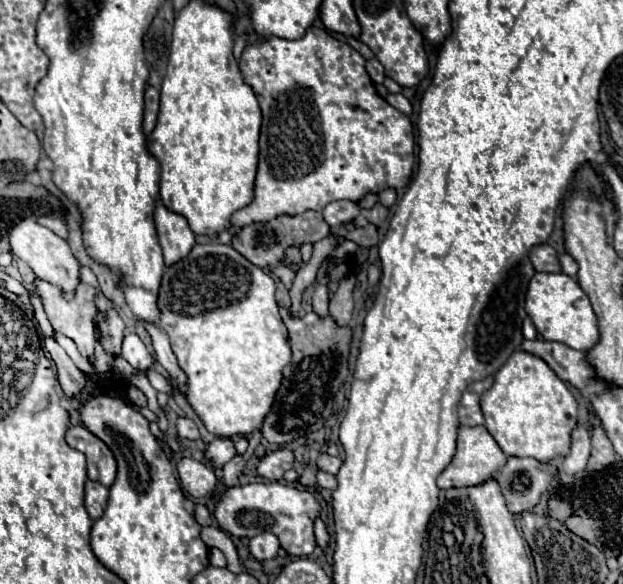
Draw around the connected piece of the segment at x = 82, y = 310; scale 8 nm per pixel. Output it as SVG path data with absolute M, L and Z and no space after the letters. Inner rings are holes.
M37 280L35 282L35 294L43 298L43 308L47 312L47 318L53 326L55 332L71 338L77 346L77 350L81 352L83 358L87 358L89 362L93 362L93 348L95 348L95 330L93 330L93 316L95 316L95 288L87 286L87 284L79 284L75 290L75 300L65 300L61 296L61 290L45 280Z

